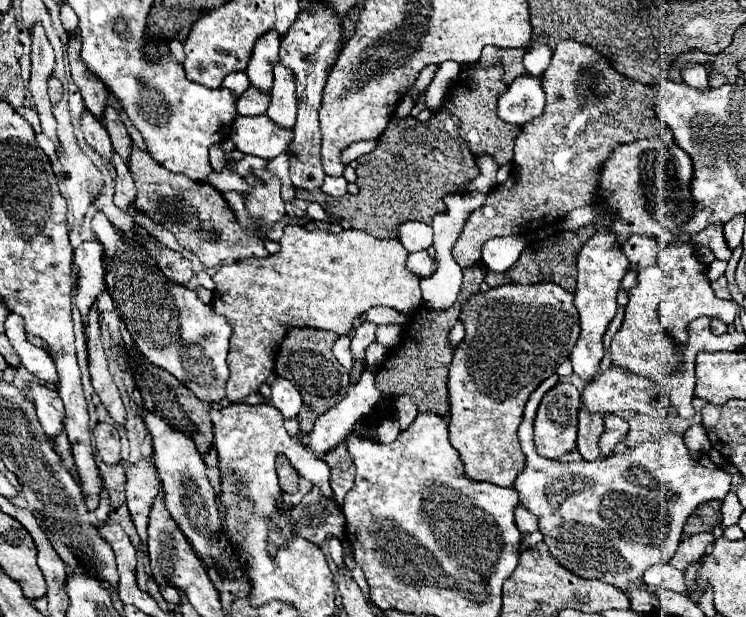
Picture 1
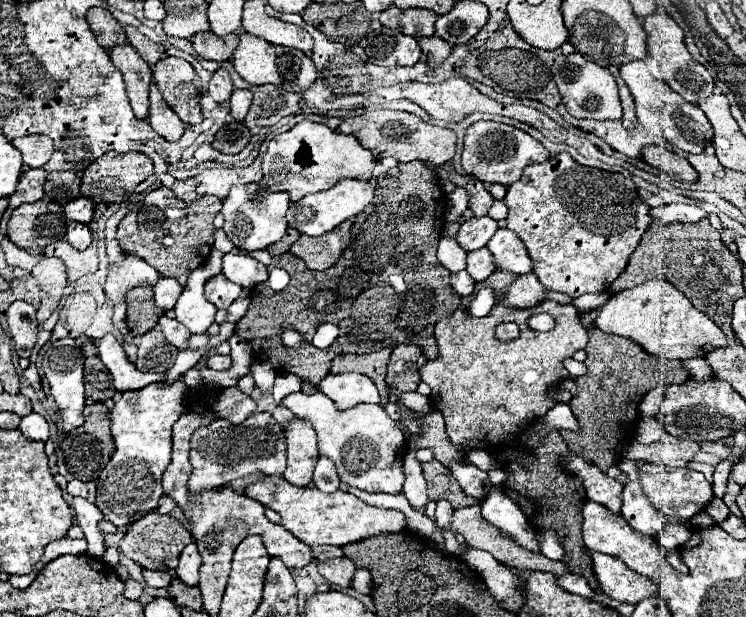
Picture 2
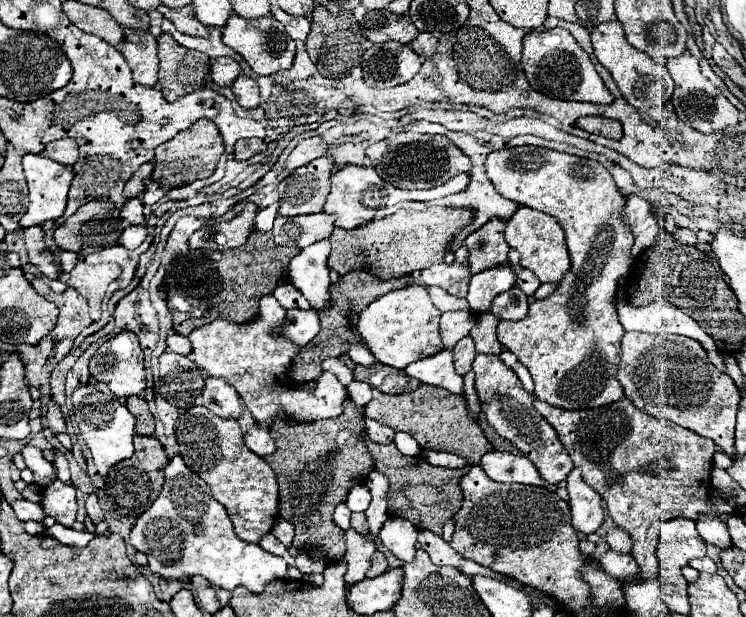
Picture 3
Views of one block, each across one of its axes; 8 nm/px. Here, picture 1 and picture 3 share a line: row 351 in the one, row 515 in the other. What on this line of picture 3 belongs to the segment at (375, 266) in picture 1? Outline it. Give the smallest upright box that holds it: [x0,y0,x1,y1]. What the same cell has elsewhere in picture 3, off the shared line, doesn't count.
[176,406,278,544]

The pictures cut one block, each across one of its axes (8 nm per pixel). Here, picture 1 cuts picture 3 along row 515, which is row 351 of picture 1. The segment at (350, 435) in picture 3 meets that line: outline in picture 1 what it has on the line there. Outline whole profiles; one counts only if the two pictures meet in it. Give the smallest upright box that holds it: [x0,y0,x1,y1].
[276,328,350,432]

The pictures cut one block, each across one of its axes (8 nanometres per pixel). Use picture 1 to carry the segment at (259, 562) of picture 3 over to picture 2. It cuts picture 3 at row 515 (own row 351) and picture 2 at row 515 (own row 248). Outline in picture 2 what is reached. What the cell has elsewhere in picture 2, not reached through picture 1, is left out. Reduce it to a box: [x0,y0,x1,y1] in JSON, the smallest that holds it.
[96,382,188,526]

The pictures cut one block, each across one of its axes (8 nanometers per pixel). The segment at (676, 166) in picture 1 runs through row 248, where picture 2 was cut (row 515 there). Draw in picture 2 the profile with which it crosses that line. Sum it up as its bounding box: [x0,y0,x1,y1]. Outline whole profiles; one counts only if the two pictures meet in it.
[704,498,730,522]

